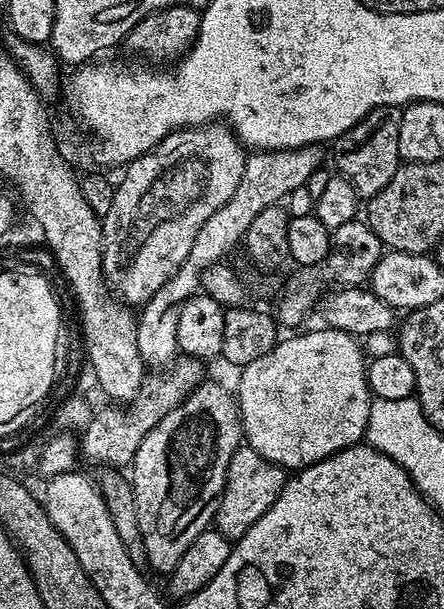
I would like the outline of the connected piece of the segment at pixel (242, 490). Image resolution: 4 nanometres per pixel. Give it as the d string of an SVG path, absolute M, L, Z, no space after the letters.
M241 446L234 450L230 458L230 466L224 482L224 493L218 497L214 505L214 528L227 540L233 542L240 540L266 510L278 498L286 483L285 469L279 468L277 464L271 464L258 450Z

